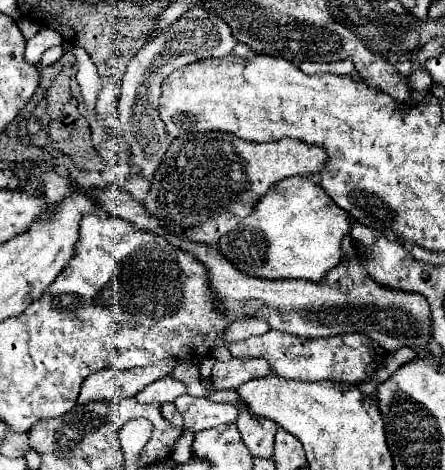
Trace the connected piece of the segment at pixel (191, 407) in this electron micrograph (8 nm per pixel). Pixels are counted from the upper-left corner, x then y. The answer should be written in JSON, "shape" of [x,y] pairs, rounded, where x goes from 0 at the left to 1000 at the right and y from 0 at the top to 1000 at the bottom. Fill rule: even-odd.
{"shape":[[[440,847],[440,851],[396,851],[396,868],[404,872],[413,889],[413,911],[445,919],[454,911],[490,906],[490,877],[494,868],[463,868],[463,851]]]}

